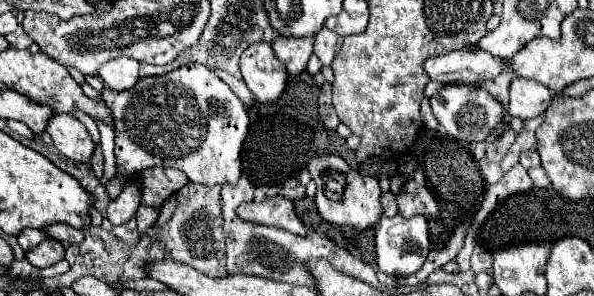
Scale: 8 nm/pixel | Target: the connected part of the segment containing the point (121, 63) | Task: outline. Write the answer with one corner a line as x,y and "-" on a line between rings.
114,58
110,62
106,62
100,70
98,70
98,78
104,82
104,86
108,86
110,90
128,90
138,82
138,62
130,60
130,58

